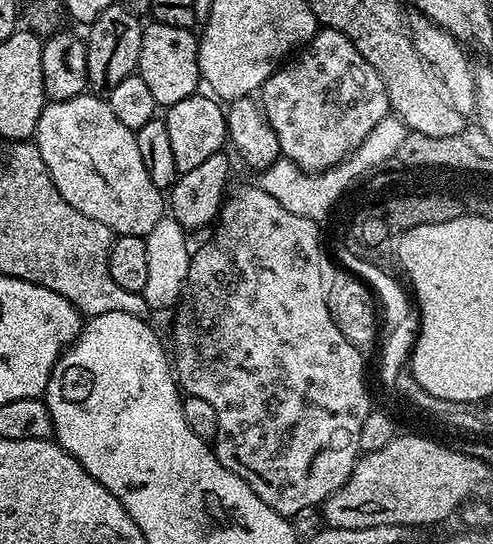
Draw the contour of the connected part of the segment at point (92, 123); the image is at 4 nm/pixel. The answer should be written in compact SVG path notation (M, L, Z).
M82 94L70 100L54 100L46 103L41 112L35 133L35 143L39 154L43 154L45 168L51 174L59 194L79 214L87 214L87 218L95 218L95 222L103 222L117 236L143 236L163 217L167 208L167 200L162 189L151 182L151 174L147 174L147 166L143 166L143 158L139 154L139 142L134 129L123 126L115 114L111 114L108 99L97 94Z

